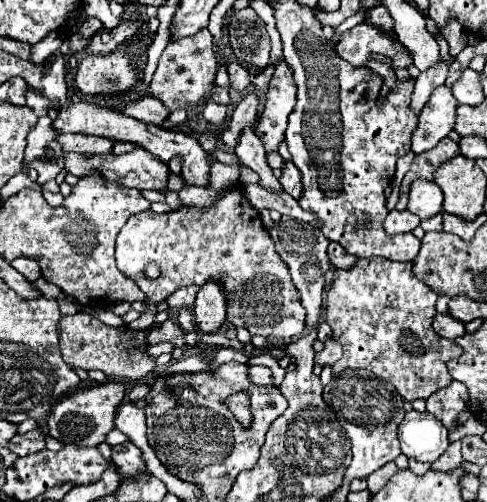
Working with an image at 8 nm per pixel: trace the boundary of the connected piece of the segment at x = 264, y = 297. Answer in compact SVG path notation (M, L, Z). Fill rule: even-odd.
M241 186L227 188L225 196L205 208L181 206L167 214L145 210L131 216L117 234L115 258L117 268L145 292L149 306L163 302L179 288L191 284L203 286L207 280L217 280L225 284L227 320L237 328L249 328L251 334L265 338L293 338L303 334L305 308L301 306L297 288L259 212L249 204ZM151 262L161 268L157 280L145 276L145 268Z

